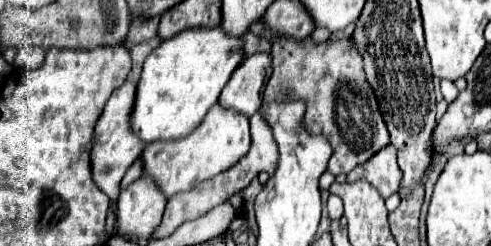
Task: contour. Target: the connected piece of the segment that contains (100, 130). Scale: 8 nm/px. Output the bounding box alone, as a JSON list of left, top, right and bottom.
[91,81,143,199]

